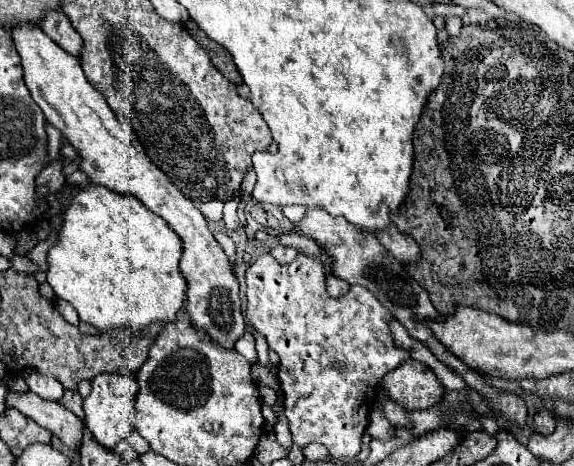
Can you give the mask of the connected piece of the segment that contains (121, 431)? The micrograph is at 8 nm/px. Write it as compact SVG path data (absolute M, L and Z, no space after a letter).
M99 374L91 382L91 394L83 402L85 410L85 424L93 432L95 440L101 442L105 448L117 448L121 440L135 428L135 378L121 376L121 374Z

